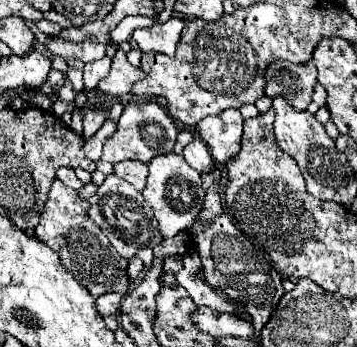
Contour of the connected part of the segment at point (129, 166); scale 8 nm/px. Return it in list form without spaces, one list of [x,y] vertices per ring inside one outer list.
[[[121,161],[115,165],[113,173],[125,181],[129,181],[137,191],[143,191],[145,187],[145,177],[147,177],[147,165],[139,161]]]

